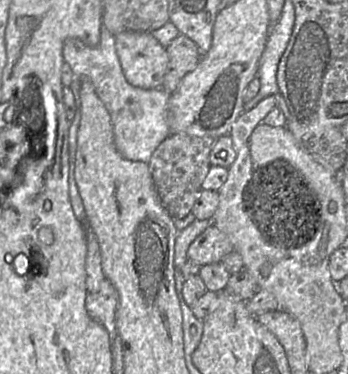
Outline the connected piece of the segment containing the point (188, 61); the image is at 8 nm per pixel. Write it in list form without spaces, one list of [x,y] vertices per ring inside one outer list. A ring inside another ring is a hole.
[[[179,34],[166,48],[169,65],[161,88],[171,94],[188,73],[192,72],[204,55],[193,40]]]

